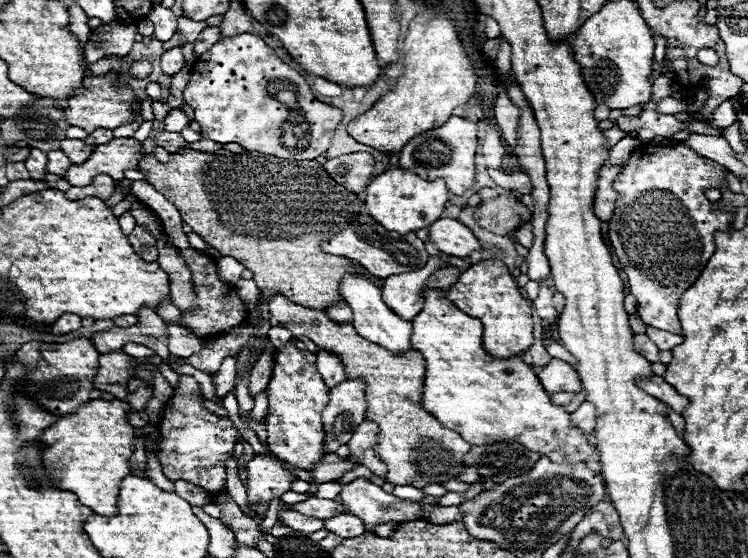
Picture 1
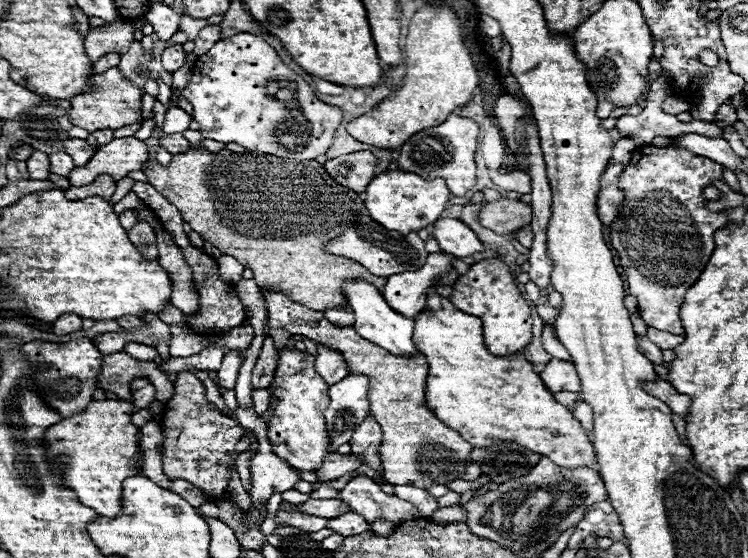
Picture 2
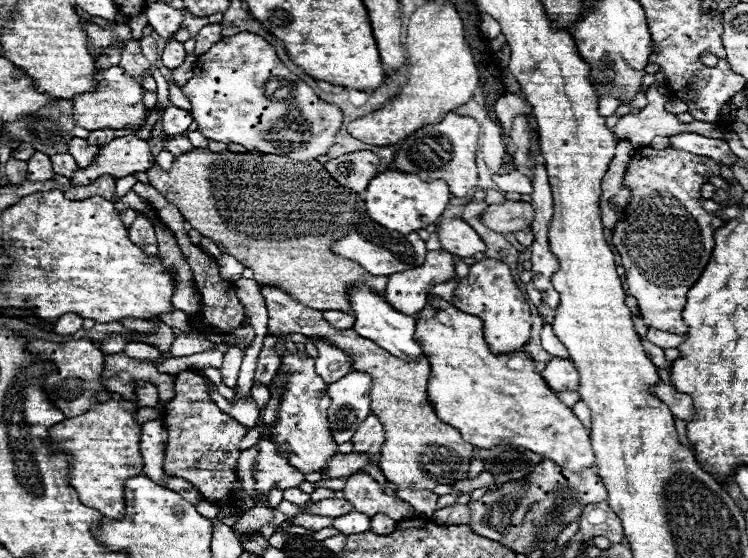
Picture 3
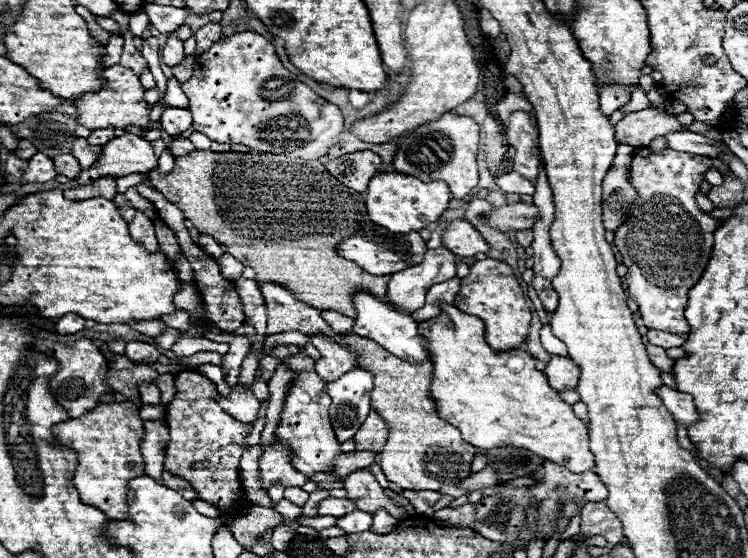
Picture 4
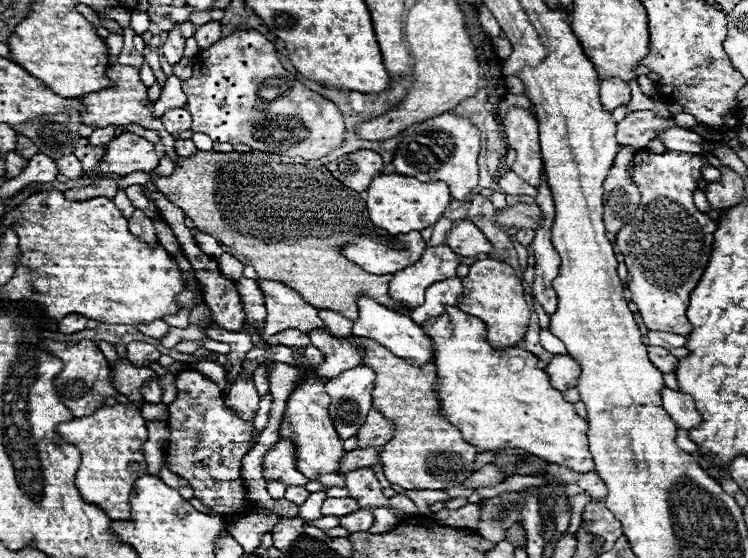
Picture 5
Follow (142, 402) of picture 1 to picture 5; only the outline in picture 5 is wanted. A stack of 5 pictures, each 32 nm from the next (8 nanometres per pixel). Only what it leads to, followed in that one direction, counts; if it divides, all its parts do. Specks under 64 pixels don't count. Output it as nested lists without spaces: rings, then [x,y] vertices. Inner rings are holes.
[[[152,378],[148,384],[142,386],[142,396],[144,396],[144,402],[150,402],[150,404],[162,402],[162,388],[158,384],[158,378]]]

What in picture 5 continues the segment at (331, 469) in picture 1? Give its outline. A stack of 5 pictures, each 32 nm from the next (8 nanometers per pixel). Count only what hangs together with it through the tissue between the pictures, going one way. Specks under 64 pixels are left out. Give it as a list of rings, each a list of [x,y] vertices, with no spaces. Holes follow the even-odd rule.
[[[356,448],[344,454],[340,462],[340,474],[350,472],[352,468],[362,468],[362,466],[374,466],[380,462],[380,452],[382,448]]]

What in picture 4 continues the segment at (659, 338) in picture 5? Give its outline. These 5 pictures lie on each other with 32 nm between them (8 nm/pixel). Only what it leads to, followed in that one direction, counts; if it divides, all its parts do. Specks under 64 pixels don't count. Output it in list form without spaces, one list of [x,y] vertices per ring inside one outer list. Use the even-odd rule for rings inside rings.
[[[648,330],[646,334],[646,340],[654,346],[660,346],[660,348],[678,348],[686,342],[686,336],[680,336],[680,334],[670,334],[670,332],[662,332],[662,330]]]

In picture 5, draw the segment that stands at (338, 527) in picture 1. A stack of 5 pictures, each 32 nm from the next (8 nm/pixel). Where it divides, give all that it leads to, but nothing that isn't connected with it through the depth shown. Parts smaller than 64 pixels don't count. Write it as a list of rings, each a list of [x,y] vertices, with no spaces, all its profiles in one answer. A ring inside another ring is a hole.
[[[370,510],[352,512],[340,518],[340,526],[344,526],[348,532],[368,532],[372,524],[374,524],[374,514]]]

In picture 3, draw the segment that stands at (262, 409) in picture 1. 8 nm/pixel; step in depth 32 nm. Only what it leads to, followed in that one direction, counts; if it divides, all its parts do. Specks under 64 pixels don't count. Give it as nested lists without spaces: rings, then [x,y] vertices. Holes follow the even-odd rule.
[[[254,384],[254,388],[252,388],[250,392],[252,392],[252,398],[258,402],[258,408],[262,410],[262,408],[268,404],[268,400],[270,400],[270,390],[268,390],[268,386]]]

